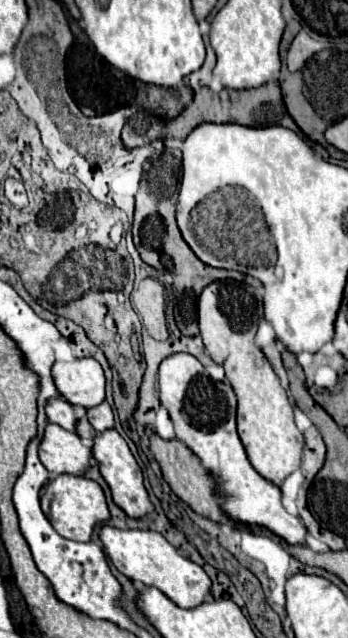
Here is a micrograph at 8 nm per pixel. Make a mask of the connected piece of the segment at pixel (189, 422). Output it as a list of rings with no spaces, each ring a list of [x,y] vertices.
[[[174,353],[170,357],[166,357],[160,363],[158,369],[158,379],[160,379],[160,403],[166,407],[166,411],[170,413],[170,419],[174,423],[176,429],[176,437],[188,445],[202,461],[202,465],[218,475],[218,499],[220,499],[220,507],[236,521],[240,523],[248,523],[248,525],[262,525],[266,529],[270,529],[272,533],[276,533],[278,537],[282,537],[286,543],[304,543],[306,537],[306,529],[298,523],[296,517],[288,515],[286,509],[280,503],[280,489],[270,483],[266,477],[258,475],[258,471],[252,467],[252,463],[248,461],[248,455],[244,451],[244,445],[236,433],[236,395],[232,391],[232,387],[228,383],[218,383],[212,381],[202,363],[192,357],[190,353]]]

